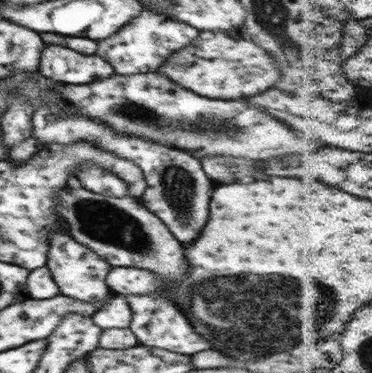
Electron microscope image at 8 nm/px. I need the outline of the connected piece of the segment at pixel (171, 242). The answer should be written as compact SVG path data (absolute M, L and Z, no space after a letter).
M65 188L57 192L56 211L75 242L90 248L112 267L144 268L163 280L181 280L189 270L181 242L169 232L165 223L135 197L95 194L85 188Z

